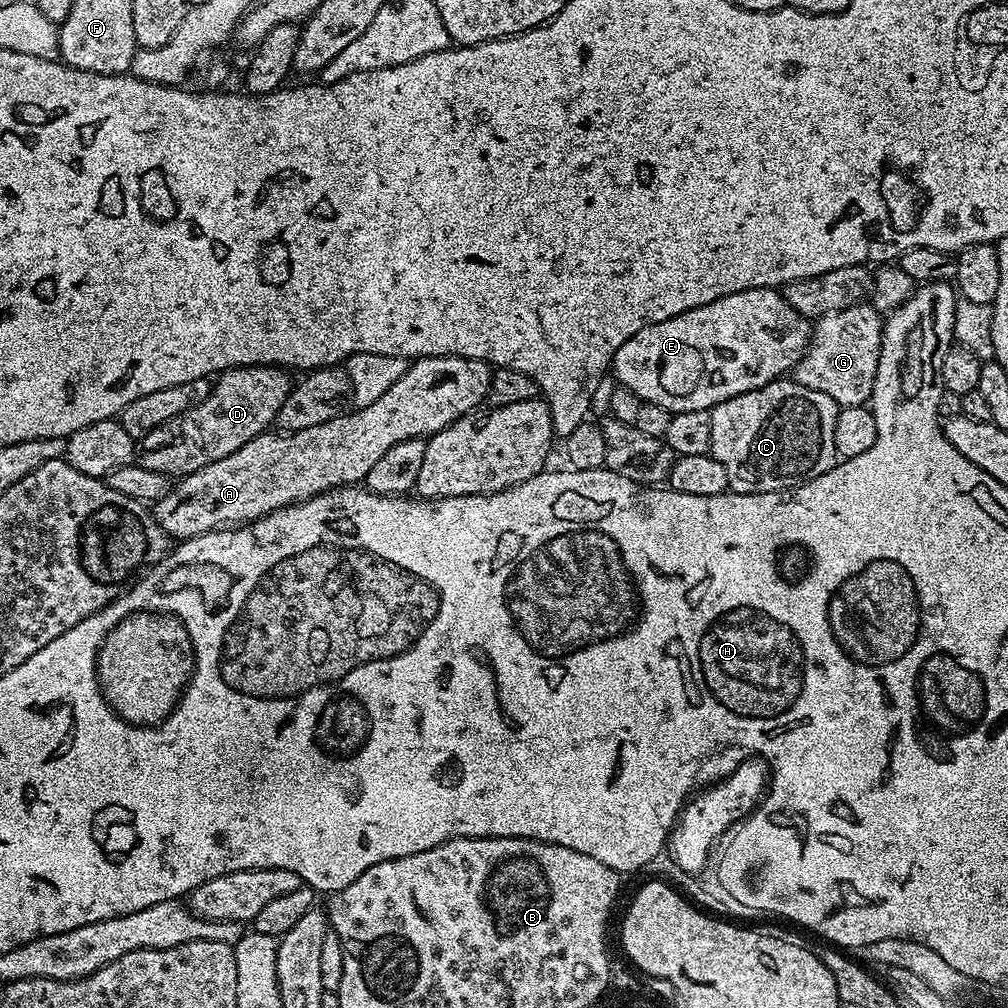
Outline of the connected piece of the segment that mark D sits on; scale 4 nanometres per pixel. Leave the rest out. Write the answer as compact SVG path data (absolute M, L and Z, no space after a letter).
M267 364L229 368L219 373L211 394L203 402L139 437L139 464L146 470L176 478L189 476L210 462L218 462L218 458L226 458L226 454L234 454L234 450L246 446L246 442L275 425L278 410L294 387L294 380L288 376L291 375L285 369Z

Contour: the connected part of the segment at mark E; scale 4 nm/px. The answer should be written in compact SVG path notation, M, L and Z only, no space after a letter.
M751 288L750 290L742 290L738 294L726 294L726 298L718 298L714 302L706 302L706 306L698 306L694 310L686 310L674 318L666 318L666 322L658 322L638 330L638 334L626 338L626 342L622 342L622 346L618 346L618 354L614 354L610 372L613 377L616 375L615 383L619 387L626 390L634 390L634 394L638 394L640 400L649 404L666 406L666 410L670 413L675 414L686 410L710 410L738 394L746 394L750 390L758 390L770 382L781 379L785 374L791 373L795 369L796 364L803 359L804 352L807 351L811 338L812 324L809 317L798 314L798 310L794 310L794 306L790 306L787 298L777 289Z

